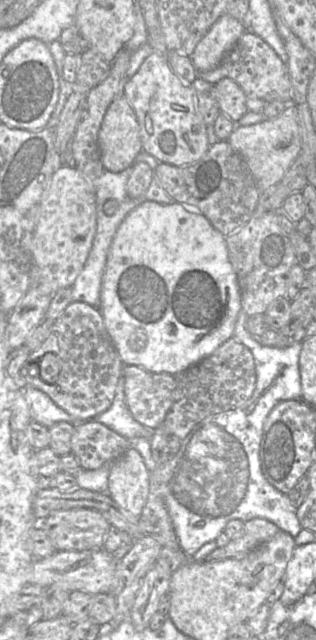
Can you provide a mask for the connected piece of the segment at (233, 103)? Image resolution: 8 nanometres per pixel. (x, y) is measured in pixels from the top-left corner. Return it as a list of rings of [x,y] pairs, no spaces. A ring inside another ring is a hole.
[[[223,78],[214,84],[214,89],[220,113],[224,113],[233,122],[236,123],[248,112],[246,96],[235,81]]]

